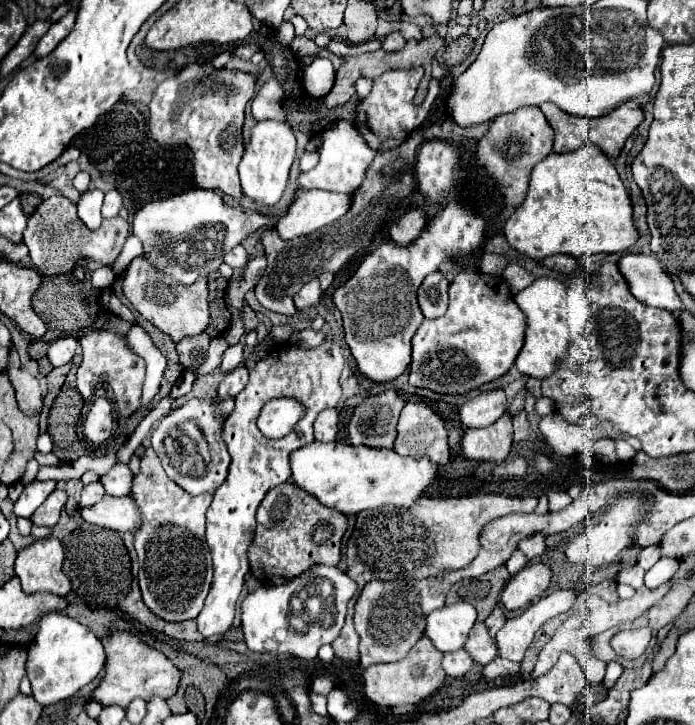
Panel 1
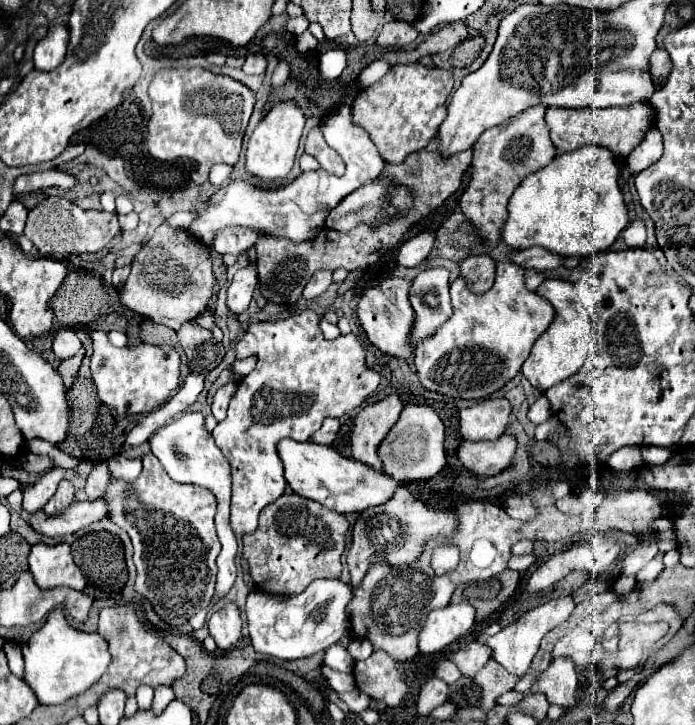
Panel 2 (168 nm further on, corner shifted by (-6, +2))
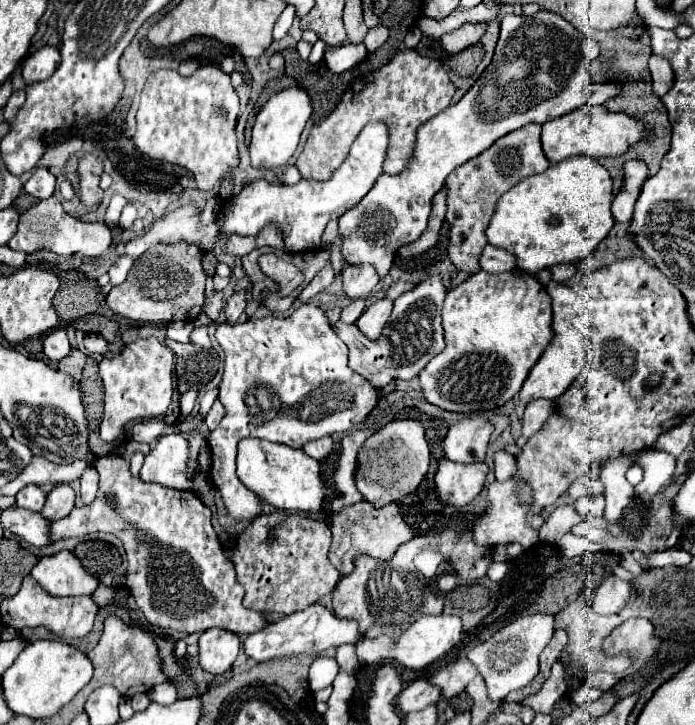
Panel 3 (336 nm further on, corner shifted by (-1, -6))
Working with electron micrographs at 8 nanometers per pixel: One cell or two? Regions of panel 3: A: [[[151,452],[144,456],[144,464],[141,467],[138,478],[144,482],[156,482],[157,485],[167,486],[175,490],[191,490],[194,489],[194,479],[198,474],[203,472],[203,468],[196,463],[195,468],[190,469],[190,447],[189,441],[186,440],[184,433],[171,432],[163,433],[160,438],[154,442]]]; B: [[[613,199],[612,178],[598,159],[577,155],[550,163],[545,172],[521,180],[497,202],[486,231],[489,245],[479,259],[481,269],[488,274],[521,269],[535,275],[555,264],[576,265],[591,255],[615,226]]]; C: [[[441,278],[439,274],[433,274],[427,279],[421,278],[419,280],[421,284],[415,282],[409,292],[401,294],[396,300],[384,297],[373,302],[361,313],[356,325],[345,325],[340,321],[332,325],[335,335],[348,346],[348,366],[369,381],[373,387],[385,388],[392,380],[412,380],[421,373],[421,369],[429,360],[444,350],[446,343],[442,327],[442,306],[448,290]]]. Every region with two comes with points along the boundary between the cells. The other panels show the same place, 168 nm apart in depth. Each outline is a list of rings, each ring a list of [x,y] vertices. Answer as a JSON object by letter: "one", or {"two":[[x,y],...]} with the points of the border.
{"A":"one","B":{"two":[[489,245],[491,244],[509,251],[516,258],[516,266],[518,268]]},"C":{"two":[[394,300],[388,321],[382,333],[375,340],[370,340],[356,325]]}}

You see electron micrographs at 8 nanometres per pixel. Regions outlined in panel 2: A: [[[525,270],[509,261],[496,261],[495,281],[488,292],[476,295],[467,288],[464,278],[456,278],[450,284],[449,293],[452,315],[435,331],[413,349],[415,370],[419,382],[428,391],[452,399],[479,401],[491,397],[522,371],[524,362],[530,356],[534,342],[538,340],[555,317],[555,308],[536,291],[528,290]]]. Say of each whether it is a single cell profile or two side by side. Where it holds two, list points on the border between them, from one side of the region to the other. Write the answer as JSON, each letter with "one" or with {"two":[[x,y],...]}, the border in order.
{"A":"one"}

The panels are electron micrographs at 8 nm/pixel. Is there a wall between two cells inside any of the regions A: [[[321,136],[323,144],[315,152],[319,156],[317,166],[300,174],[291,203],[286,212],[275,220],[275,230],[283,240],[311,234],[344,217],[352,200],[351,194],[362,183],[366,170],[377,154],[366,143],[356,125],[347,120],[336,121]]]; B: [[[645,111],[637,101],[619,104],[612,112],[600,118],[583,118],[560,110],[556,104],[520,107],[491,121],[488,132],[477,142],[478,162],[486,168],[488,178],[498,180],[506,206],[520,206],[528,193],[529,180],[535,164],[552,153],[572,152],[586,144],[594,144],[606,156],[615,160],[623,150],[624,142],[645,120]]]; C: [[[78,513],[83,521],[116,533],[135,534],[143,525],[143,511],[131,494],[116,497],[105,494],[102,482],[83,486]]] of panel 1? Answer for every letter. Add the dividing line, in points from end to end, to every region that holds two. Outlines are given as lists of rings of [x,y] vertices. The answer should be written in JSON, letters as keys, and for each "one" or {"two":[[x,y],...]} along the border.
{"A":{"two":[[297,187],[335,189],[339,192],[350,194]]},"B":{"two":[[539,106],[554,132],[553,150]]},"C":{"two":[[105,494],[91,506],[78,509]]}}

